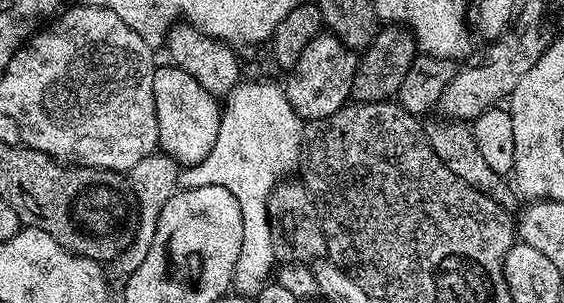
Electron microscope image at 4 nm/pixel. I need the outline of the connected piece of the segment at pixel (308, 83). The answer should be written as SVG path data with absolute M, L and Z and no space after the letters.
M322 31L317 37L310 39L310 43L306 43L306 51L298 55L298 63L287 74L288 85L283 86L290 107L294 107L294 111L305 122L334 115L334 111L349 104L357 60L357 54L347 49L335 33Z

